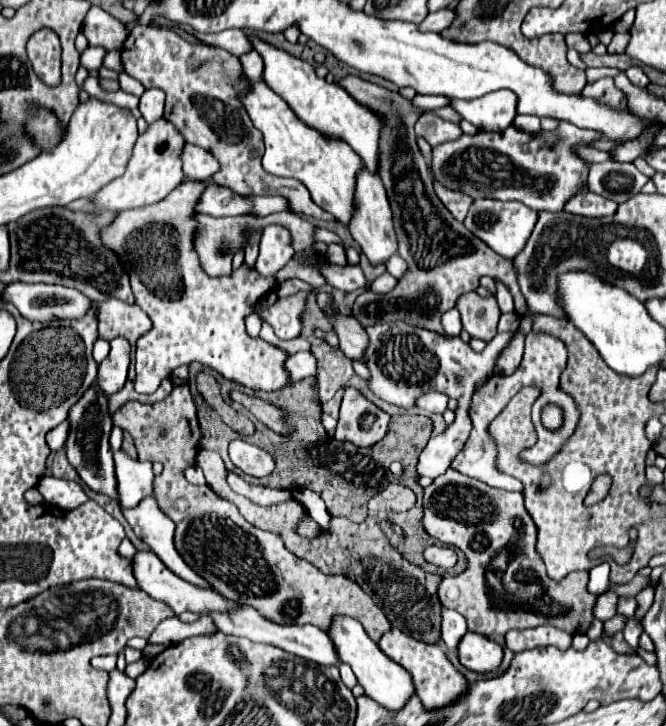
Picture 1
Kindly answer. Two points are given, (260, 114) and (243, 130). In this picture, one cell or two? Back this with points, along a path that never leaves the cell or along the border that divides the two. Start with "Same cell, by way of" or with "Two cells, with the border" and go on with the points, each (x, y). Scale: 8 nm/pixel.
Two cells, with the border (242, 91), (239, 100), (243, 103), (245, 110), (247, 110), (251, 122), (264, 136), (263, 168), (275, 176), (284, 177)

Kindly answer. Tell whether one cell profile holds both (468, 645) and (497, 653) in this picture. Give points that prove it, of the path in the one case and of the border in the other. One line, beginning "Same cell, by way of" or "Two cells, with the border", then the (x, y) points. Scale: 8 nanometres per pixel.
Same cell, by way of (483, 652)

